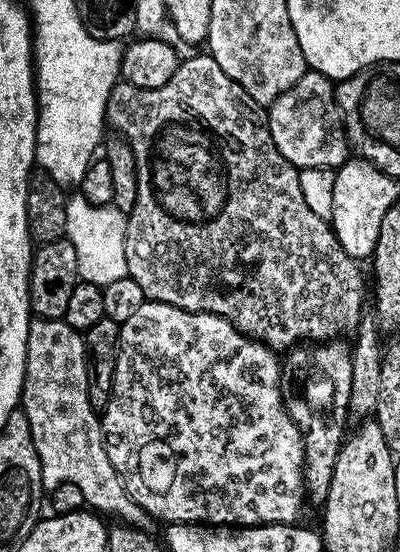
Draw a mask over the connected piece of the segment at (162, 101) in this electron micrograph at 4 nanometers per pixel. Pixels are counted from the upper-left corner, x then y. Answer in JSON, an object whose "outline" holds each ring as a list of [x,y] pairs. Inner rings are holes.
{"outline":[[[208,54],[193,56],[190,60],[188,60],[188,58],[182,59],[181,65],[175,70],[175,74],[171,74],[171,82],[163,82],[163,86],[159,86],[158,88],[140,88],[134,84],[127,84],[124,82],[118,82],[118,84],[113,87],[109,96],[109,101],[106,103],[105,118],[108,127],[110,129],[113,127],[112,131],[121,135],[131,146],[131,150],[135,154],[137,181],[139,182],[137,201],[135,202],[133,209],[127,214],[127,220],[130,225],[141,223],[141,236],[129,234],[125,237],[128,275],[135,282],[139,282],[139,286],[143,289],[146,300],[158,300],[164,304],[170,304],[171,306],[179,306],[188,312],[210,312],[216,316],[221,316],[224,320],[230,320],[230,322],[232,322],[244,336],[248,336],[250,340],[257,340],[261,344],[266,344],[268,348],[274,350],[282,350],[281,348],[285,348],[284,350],[292,349],[302,342],[307,342],[303,340],[313,340],[312,342],[332,341],[334,338],[341,336],[340,332],[343,331],[344,328],[349,328],[349,330],[356,329],[358,322],[361,321],[363,315],[363,309],[361,309],[361,295],[363,295],[364,292],[366,295],[367,292],[366,277],[365,280],[361,277],[362,265],[347,255],[343,250],[343,246],[339,246],[337,236],[333,233],[330,221],[324,216],[315,214],[315,210],[311,210],[311,206],[307,206],[307,198],[303,198],[303,186],[299,186],[299,178],[301,177],[300,171],[291,162],[287,162],[287,158],[283,158],[283,154],[279,154],[279,150],[275,146],[275,142],[269,133],[268,123],[266,123],[262,117],[260,120],[253,111],[255,111],[254,105],[251,103],[249,95],[243,90],[243,86],[239,86],[230,76],[223,74],[223,66],[219,66],[219,62],[215,62],[215,58]]]}

